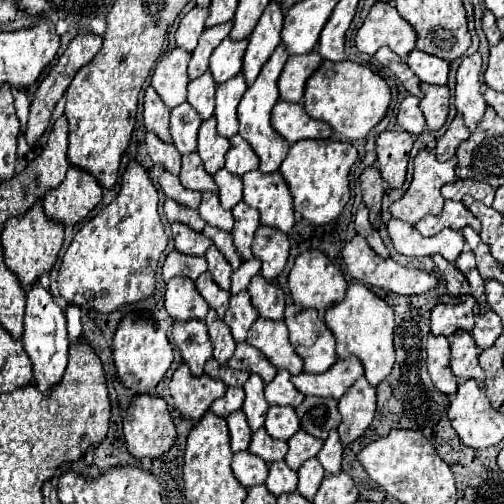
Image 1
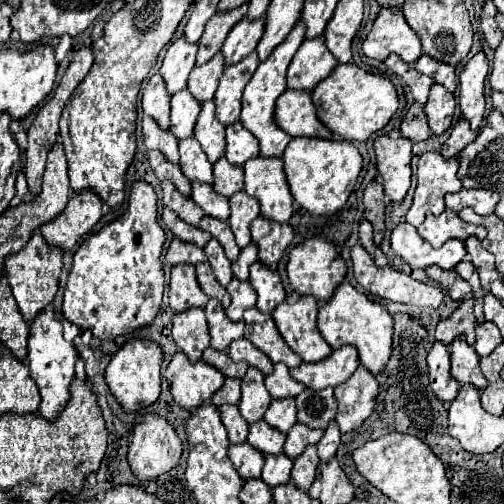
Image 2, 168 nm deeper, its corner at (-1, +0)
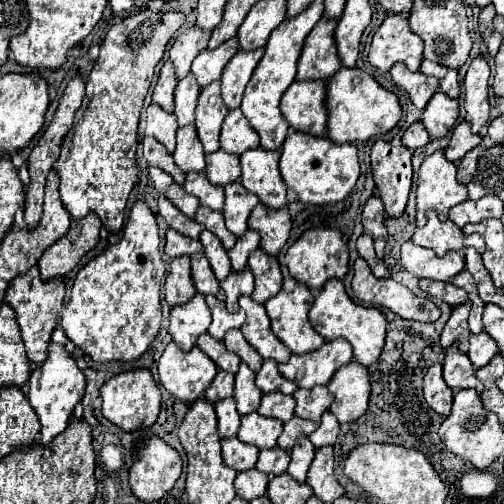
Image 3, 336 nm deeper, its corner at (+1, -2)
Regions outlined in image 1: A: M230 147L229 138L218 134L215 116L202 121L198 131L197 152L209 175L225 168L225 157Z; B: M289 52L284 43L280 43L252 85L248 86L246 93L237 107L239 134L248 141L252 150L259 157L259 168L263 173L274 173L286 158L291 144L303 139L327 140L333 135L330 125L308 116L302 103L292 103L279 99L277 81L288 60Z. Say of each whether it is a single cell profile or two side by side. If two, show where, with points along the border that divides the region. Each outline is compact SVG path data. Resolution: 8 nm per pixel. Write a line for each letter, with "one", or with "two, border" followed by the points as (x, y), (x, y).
A: one
B: two, border (279, 100), (271, 109), (270, 123), (275, 130), (291, 143)

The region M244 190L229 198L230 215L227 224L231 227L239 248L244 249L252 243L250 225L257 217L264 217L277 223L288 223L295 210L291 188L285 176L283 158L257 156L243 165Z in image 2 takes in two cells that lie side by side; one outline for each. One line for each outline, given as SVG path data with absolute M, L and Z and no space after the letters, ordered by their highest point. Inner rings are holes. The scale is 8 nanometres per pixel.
M257 156L243 165L244 191L259 201L259 216L288 223L295 210L283 158Z
M241 190L229 198L229 206L230 215L227 224L231 227L239 248L244 249L252 243L250 225L259 217L259 201Z

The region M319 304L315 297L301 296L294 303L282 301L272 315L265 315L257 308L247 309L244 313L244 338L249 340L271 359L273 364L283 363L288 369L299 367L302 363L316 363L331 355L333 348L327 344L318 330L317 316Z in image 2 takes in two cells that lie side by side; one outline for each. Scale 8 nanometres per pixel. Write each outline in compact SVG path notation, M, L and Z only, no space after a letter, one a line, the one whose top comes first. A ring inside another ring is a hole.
M307 295L299 297L294 303L282 301L272 314L285 343L305 363L322 361L334 351L318 330L318 312L318 301Z
M257 308L247 309L244 313L244 322L244 338L263 351L273 364L283 363L291 369L304 363L303 359L285 343L272 315L265 315Z

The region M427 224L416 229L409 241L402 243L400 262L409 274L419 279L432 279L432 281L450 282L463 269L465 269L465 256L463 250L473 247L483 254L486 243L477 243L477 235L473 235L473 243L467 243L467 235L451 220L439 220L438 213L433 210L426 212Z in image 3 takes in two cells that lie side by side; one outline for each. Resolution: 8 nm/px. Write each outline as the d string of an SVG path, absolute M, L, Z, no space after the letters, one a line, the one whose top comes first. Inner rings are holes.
M433 210L426 212L427 224L416 229L411 241L415 245L433 250L437 257L443 257L449 251L463 251L473 247L483 254L486 243L477 243L477 235L473 235L473 243L467 243L467 235L451 220L439 220L438 213Z
M411 240L402 243L400 262L409 274L419 279L450 282L465 269L463 251L449 251L443 257L437 257L433 250L415 245Z

